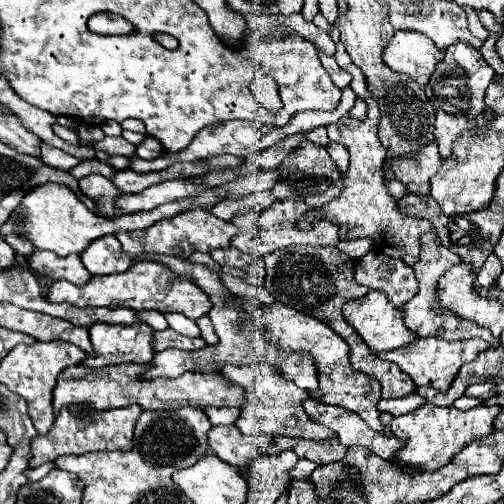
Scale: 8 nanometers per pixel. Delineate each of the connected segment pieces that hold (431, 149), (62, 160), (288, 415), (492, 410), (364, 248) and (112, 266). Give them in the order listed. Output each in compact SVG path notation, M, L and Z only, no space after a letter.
M434 142L420 148L416 154L400 156L392 162L394 178L400 180L408 192L414 194L428 194L430 190L430 178L438 172L442 164L442 158L438 154L438 146Z
M42 144L42 158L46 160L46 164L52 164L54 168L62 168L62 170L72 170L76 164L80 164L78 158L74 158L68 152L62 152L58 148L52 148L48 144Z
M260 364L260 366L224 366L218 372L222 378L226 378L228 382L244 388L246 392L246 404L240 410L240 418L234 422L234 426L242 432L242 434L270 434L270 436L292 436L292 438L314 438L314 440L322 440L322 438L332 438L334 432L330 432L328 428L320 428L318 424L314 424L304 408L302 408L302 400L310 398L310 394L294 384L290 384L288 380L284 380L276 368Z
M430 402L416 408L410 414L394 416L390 422L390 428L392 428L396 438L406 442L406 446L396 454L395 459L406 464L406 466L410 466L410 468L420 470L420 472L434 472L440 466L448 464L450 458L458 450L462 450L470 440L490 434L494 430L492 420L496 416L498 416L496 406L476 406L472 410L462 412L462 410L456 410L454 406L438 408Z
M358 240L358 242L338 242L336 248L340 248L344 254L348 254L350 258L360 258L366 252L370 252L370 240Z
M102 236L100 240L92 240L92 244L80 254L82 264L90 274L114 274L126 272L132 264L132 258L122 252L116 236Z

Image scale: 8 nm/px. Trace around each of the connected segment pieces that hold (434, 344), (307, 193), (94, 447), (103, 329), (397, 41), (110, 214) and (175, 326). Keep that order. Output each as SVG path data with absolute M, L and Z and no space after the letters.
M416 338L410 346L404 348L396 348L390 352L380 352L378 358L380 360L388 360L394 362L402 372L406 372L412 382L416 386L432 386L440 392L446 392L454 380L454 376L458 374L462 364L468 364L470 360L474 360L480 352L488 350L490 344L484 340L462 340L462 342L446 342L440 338Z
M304 140L296 150L292 150L284 162L282 162L282 178L272 186L272 196L276 200L294 200L304 202L310 208L318 208L326 202L330 202L338 192L342 190L340 172L334 168L334 162L330 160L324 146Z
M126 406L126 408L106 410L106 412L90 412L84 418L74 418L70 408L62 408L52 428L46 434L40 434L32 440L34 458L30 460L30 468L38 468L46 462L54 462L58 456L66 456L66 454L112 452L112 450L126 452L132 448L132 432L140 414L142 408Z
M92 324L90 340L96 356L86 356L80 364L86 368L104 368L108 364L150 364L154 350L150 350L152 328L148 324Z
M398 30L384 48L384 64L394 72L408 74L420 86L426 86L434 66L442 60L444 52L436 44L414 30Z
M84 176L80 178L80 192L90 198L96 206L96 212L104 218L114 218L118 208L116 208L116 198L122 196L122 190L118 190L118 186L104 178L104 176Z
M166 314L166 322L168 322L168 326L172 330L176 330L176 332L180 332L184 336L198 336L198 332L200 332L198 326L196 326L196 322L188 320L182 314Z

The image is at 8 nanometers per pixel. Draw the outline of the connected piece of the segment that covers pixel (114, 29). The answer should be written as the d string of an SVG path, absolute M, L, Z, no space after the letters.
M94 14L88 20L88 30L94 34L102 34L102 36L112 36L112 34L130 34L132 26L130 22L126 22L122 16L116 14Z

